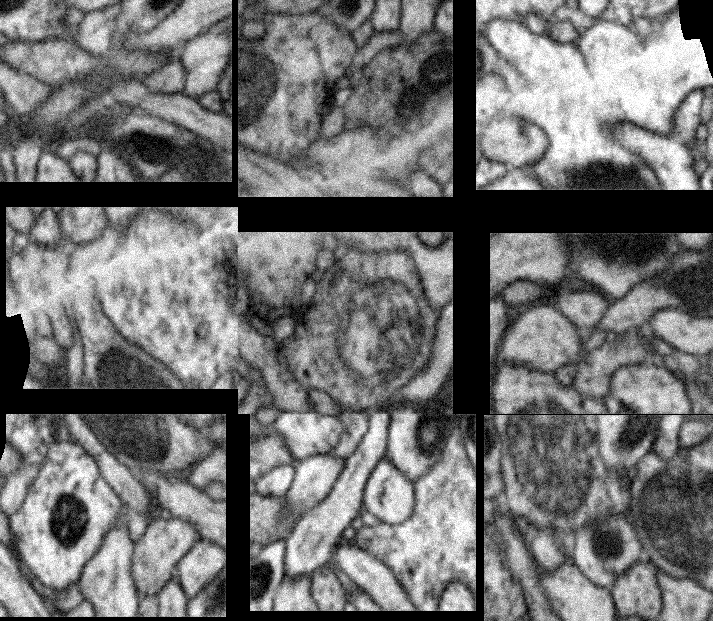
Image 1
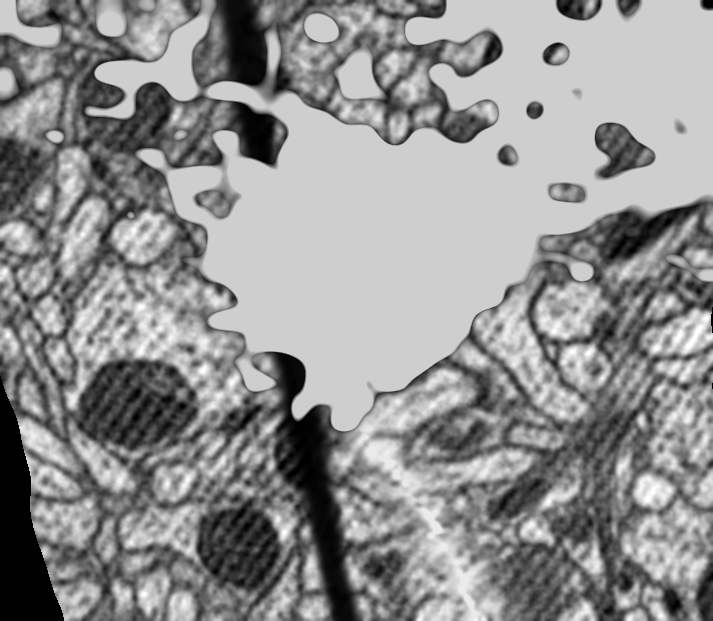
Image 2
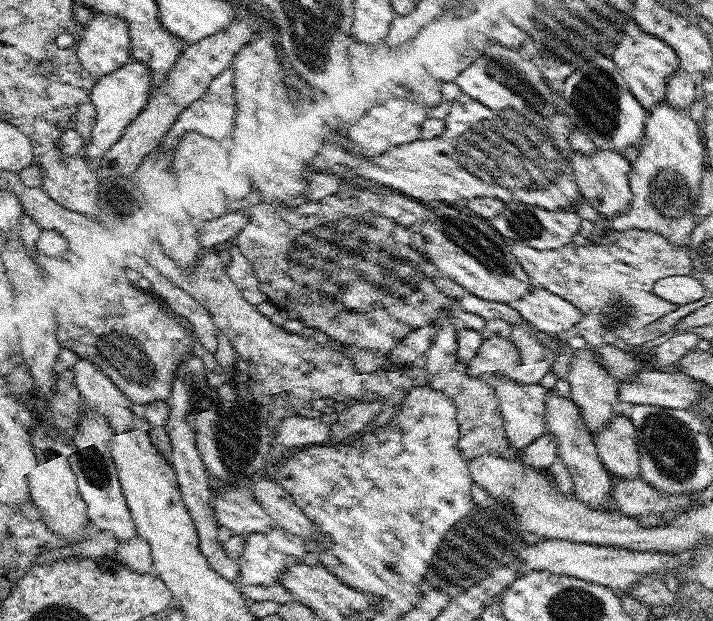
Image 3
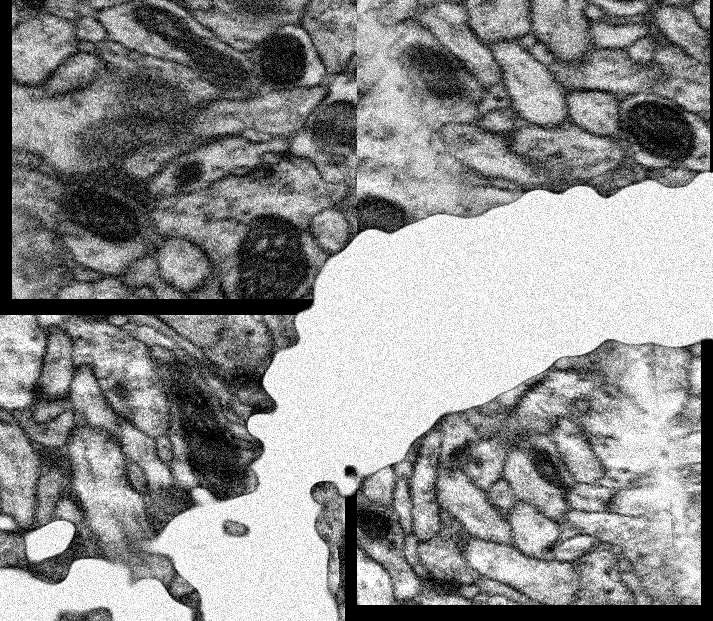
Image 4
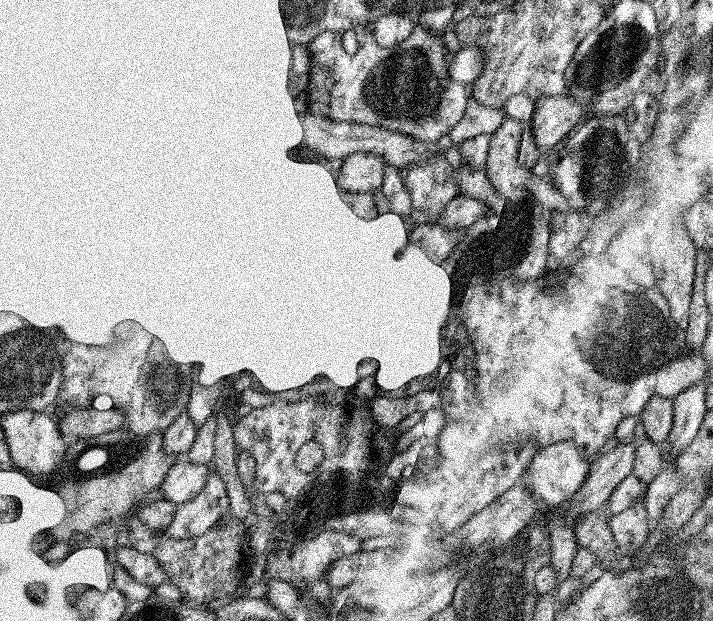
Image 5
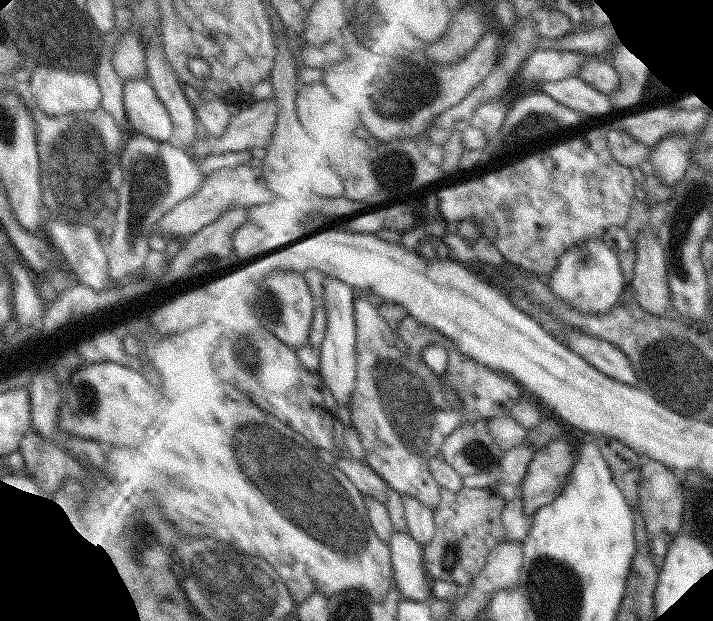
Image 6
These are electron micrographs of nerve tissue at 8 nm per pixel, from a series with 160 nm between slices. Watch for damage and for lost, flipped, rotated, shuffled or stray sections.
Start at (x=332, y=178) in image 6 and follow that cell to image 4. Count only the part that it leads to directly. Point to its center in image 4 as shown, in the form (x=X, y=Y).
(x=538, y=98)

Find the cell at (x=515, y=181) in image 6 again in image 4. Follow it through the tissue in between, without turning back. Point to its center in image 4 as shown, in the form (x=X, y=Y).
(x=361, y=191)

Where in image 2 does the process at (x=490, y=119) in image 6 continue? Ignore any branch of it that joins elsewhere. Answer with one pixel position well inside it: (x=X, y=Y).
(x=173, y=482)

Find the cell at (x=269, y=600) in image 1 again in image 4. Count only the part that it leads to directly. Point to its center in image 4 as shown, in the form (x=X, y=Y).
(x=668, y=137)

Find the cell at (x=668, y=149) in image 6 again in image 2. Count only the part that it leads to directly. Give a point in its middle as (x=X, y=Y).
(x=35, y=279)

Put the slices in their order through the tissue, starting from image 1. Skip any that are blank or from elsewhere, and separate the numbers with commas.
1, 3, 4, 5, 2, 6

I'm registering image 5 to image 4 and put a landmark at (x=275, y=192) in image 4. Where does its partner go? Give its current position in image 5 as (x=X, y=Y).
(x=335, y=76)

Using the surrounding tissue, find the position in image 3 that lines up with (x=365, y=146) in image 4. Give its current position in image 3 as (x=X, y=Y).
(x=381, y=474)

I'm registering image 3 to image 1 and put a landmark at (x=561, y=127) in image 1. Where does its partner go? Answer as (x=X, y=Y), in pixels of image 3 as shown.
(x=182, y=128)

